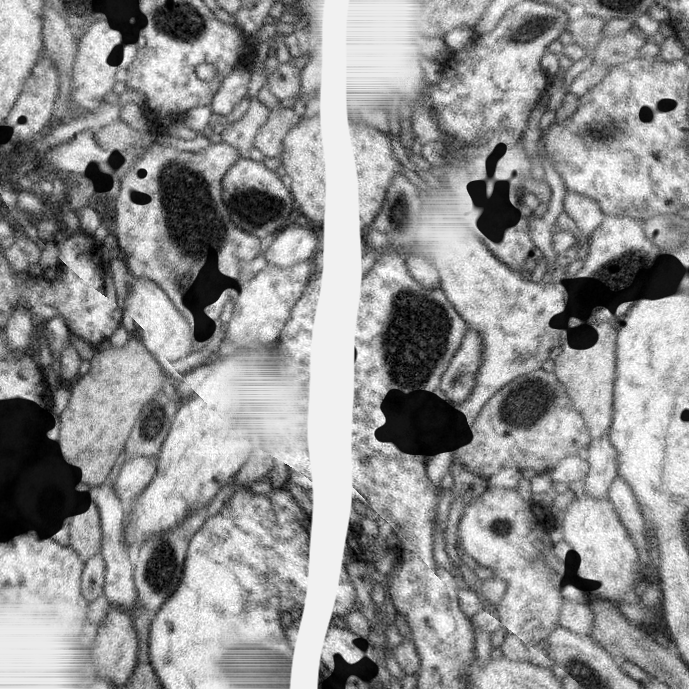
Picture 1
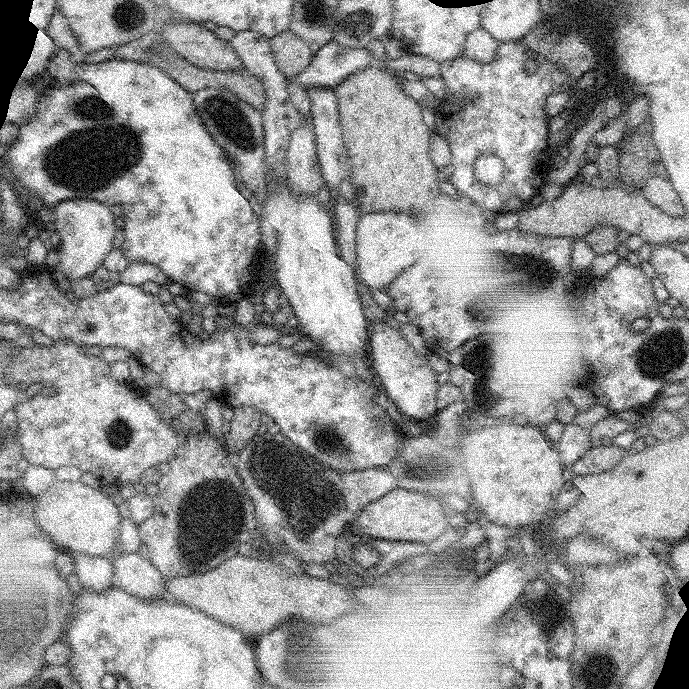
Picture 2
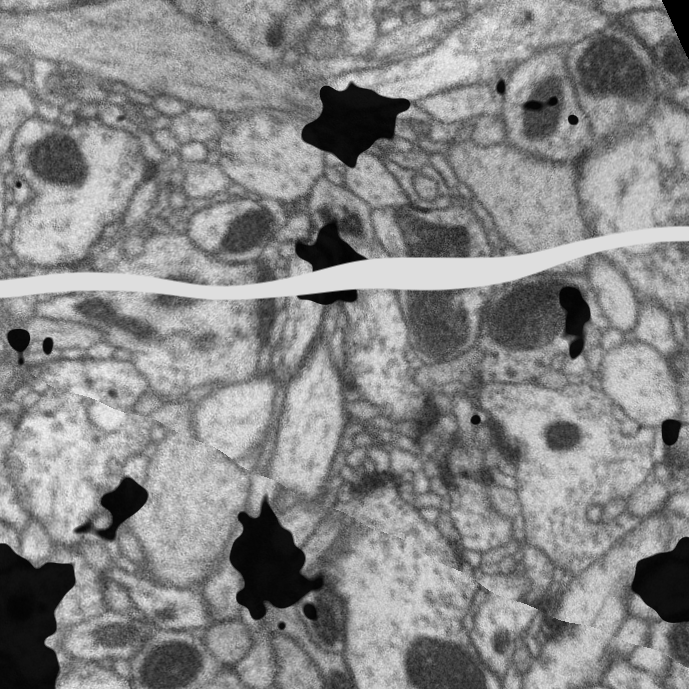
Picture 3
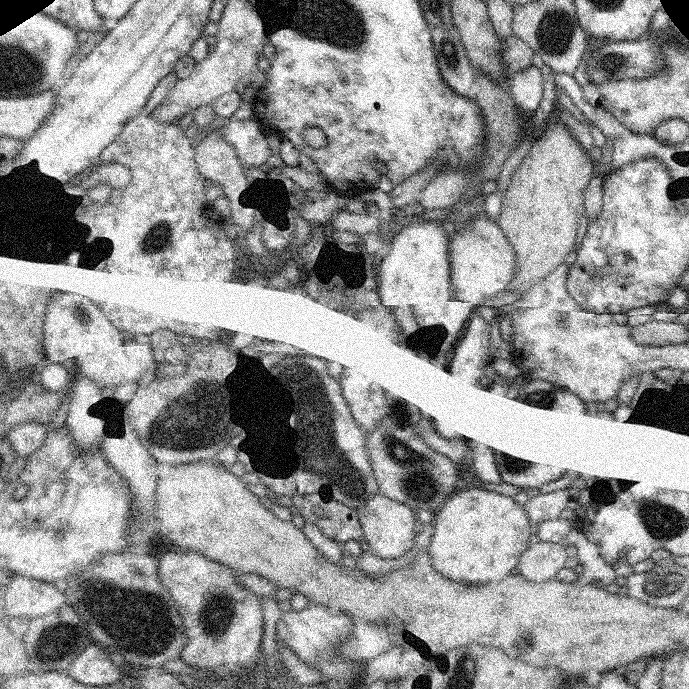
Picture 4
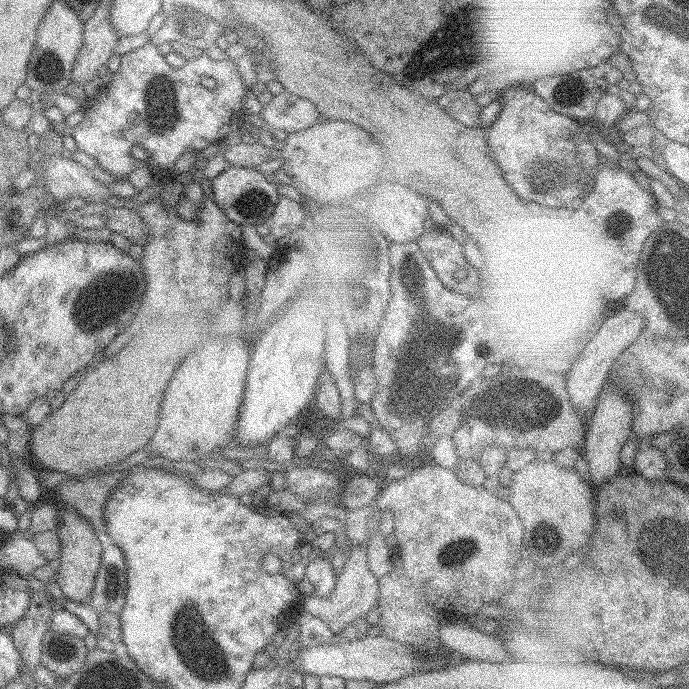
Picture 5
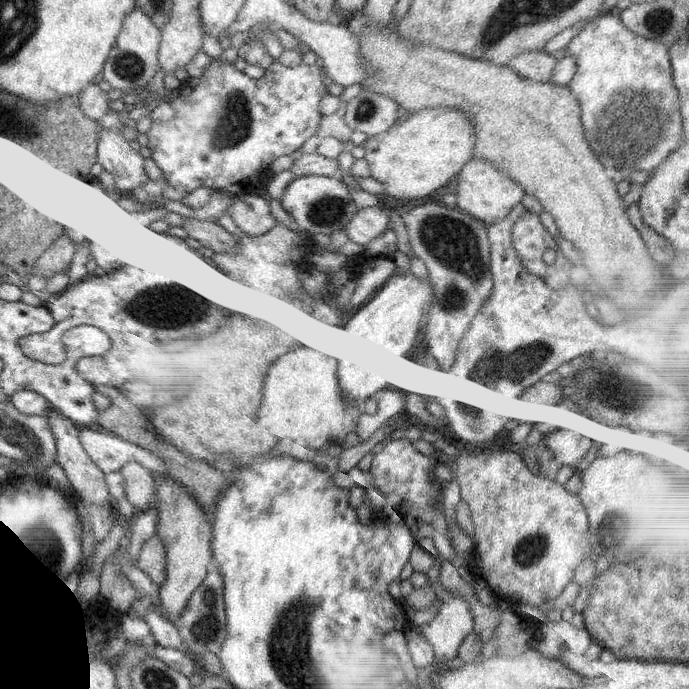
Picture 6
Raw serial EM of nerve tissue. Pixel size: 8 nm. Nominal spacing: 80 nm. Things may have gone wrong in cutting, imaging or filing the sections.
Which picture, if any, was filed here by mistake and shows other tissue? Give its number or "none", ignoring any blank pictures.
none

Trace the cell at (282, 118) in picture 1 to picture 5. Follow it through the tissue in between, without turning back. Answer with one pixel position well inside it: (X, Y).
(245, 156)

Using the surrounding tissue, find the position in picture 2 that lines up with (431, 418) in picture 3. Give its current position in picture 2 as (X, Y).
(222, 379)

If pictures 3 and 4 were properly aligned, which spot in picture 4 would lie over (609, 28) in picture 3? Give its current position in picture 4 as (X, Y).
(143, 663)

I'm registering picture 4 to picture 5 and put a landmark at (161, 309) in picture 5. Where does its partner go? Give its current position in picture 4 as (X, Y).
(543, 295)

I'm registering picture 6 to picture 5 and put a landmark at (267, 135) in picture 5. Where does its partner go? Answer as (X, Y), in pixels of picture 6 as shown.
(343, 141)

